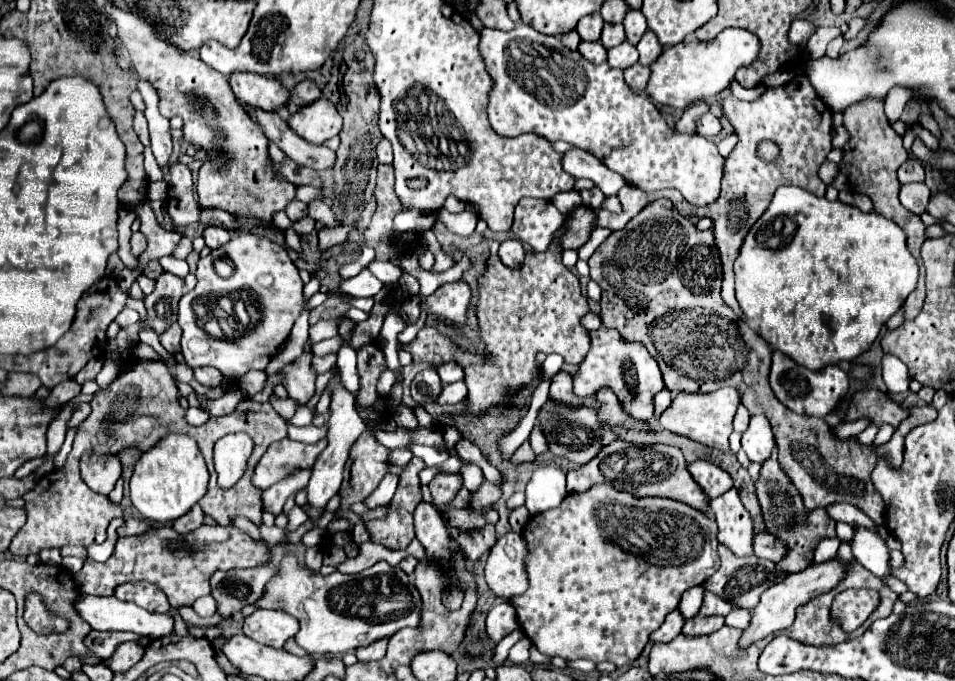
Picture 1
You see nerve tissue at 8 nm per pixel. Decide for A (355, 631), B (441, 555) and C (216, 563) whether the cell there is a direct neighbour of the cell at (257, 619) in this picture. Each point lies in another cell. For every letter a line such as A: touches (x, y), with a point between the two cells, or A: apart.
A: touches (287, 613)
B: apart
C: apart

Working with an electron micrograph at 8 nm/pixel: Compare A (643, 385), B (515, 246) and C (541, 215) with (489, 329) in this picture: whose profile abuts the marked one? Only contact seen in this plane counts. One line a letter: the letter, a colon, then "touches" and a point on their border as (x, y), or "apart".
A: touches (589, 347)
B: touches (510, 265)
C: touches (549, 242)

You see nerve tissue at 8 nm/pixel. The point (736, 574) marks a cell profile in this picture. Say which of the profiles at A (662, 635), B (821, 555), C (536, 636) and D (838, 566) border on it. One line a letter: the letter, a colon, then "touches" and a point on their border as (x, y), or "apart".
A: apart
B: apart
C: touches (707, 579)
D: touches (761, 594)

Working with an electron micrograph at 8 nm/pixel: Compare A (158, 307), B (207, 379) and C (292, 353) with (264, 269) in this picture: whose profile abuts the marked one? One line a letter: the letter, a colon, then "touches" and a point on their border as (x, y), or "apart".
A: touches (178, 307)
B: touches (209, 366)
C: touches (286, 339)

